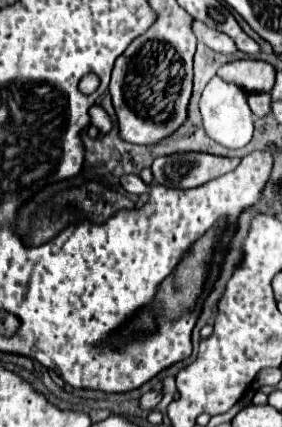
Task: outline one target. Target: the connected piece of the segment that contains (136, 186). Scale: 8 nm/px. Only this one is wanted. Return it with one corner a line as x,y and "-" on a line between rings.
136,174
122,176
122,178
120,178
120,184
122,184
124,190
130,192
130,194
144,194
144,192
148,192
148,186
146,186
146,184
142,182
142,178
136,176

